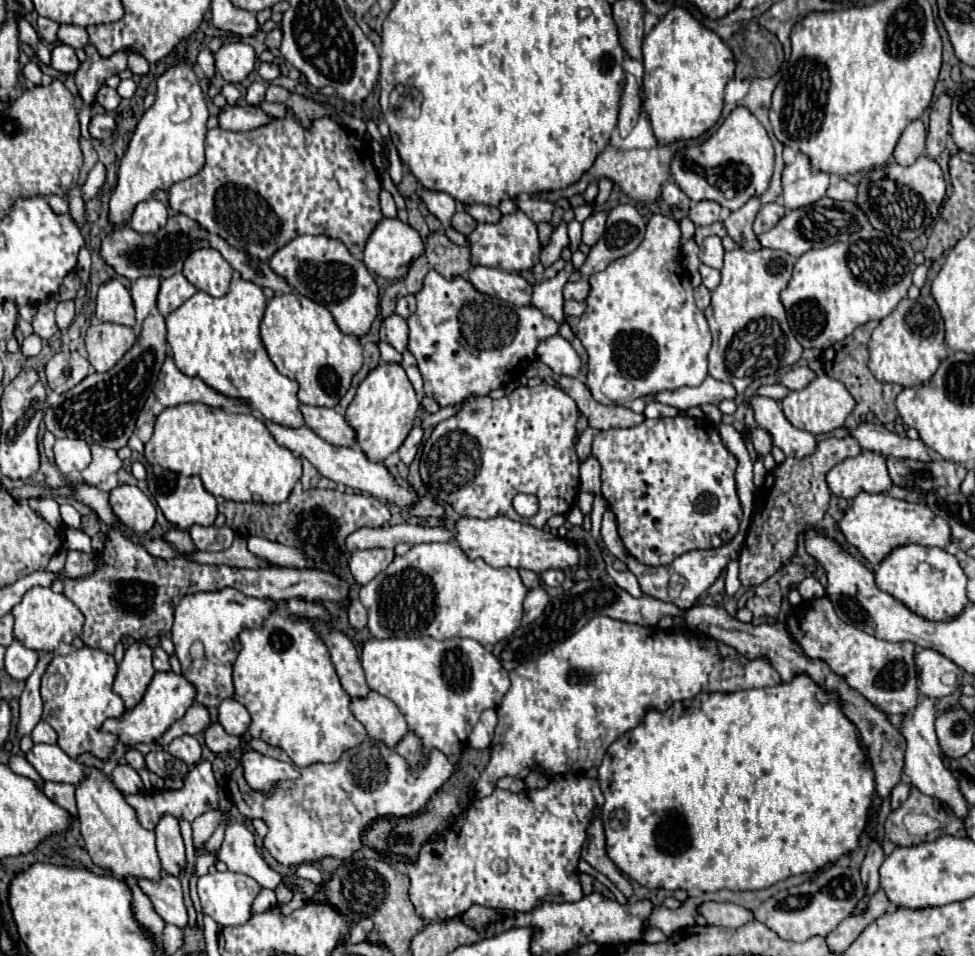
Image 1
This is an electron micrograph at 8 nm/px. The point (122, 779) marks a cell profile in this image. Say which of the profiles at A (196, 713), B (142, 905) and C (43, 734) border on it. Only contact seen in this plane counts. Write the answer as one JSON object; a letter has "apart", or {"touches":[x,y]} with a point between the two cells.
{"A":"apart","B":{"touches":[116,787]},"C":"apart"}

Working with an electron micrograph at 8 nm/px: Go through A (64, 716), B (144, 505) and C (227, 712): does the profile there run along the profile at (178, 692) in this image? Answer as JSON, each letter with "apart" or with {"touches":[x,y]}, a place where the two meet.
{"A":{"touches":[110,731]},"B":"apart","C":"apart"}

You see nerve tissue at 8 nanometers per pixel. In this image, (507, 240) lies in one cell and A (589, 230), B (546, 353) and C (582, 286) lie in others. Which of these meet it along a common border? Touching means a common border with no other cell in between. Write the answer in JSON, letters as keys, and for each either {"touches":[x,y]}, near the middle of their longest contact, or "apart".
{"A":"apart","B":"apart","C":"apart"}

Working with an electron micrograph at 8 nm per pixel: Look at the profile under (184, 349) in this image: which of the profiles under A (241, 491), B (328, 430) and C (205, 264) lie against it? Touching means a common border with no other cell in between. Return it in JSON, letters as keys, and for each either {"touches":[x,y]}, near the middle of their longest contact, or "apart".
{"A":{"touches":[256,414]},"B":{"touches":[302,415]},"C":{"touches":[215,296]}}

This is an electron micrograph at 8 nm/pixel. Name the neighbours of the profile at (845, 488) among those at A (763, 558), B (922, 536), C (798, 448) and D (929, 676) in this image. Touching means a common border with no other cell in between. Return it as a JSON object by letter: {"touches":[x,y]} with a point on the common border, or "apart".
{"A":{"touches":[834,466]},"B":{"touches":[868,492]},"C":"apart","D":"apart"}

